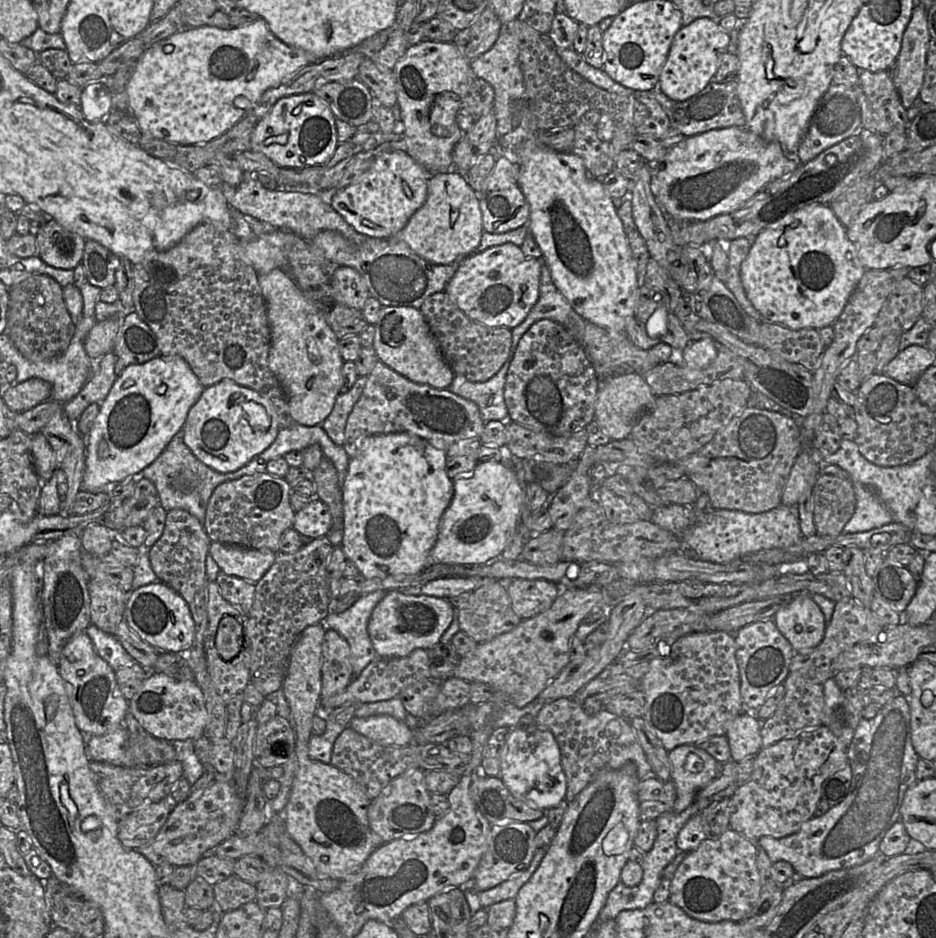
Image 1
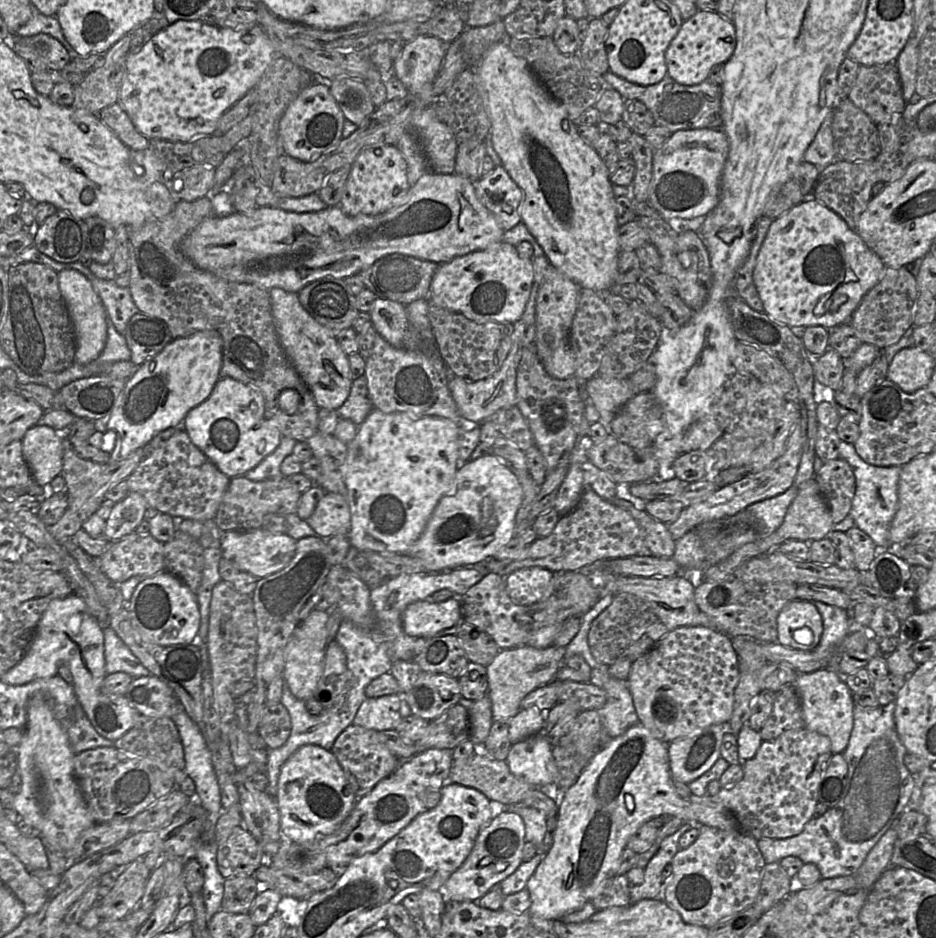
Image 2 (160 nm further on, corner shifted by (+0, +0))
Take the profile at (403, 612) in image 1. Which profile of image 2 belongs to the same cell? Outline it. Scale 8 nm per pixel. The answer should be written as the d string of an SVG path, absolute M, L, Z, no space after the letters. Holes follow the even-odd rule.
M459 597L442 602L420 600L409 604L401 615L404 632L413 637L430 638L443 629L457 626L462 620Z

